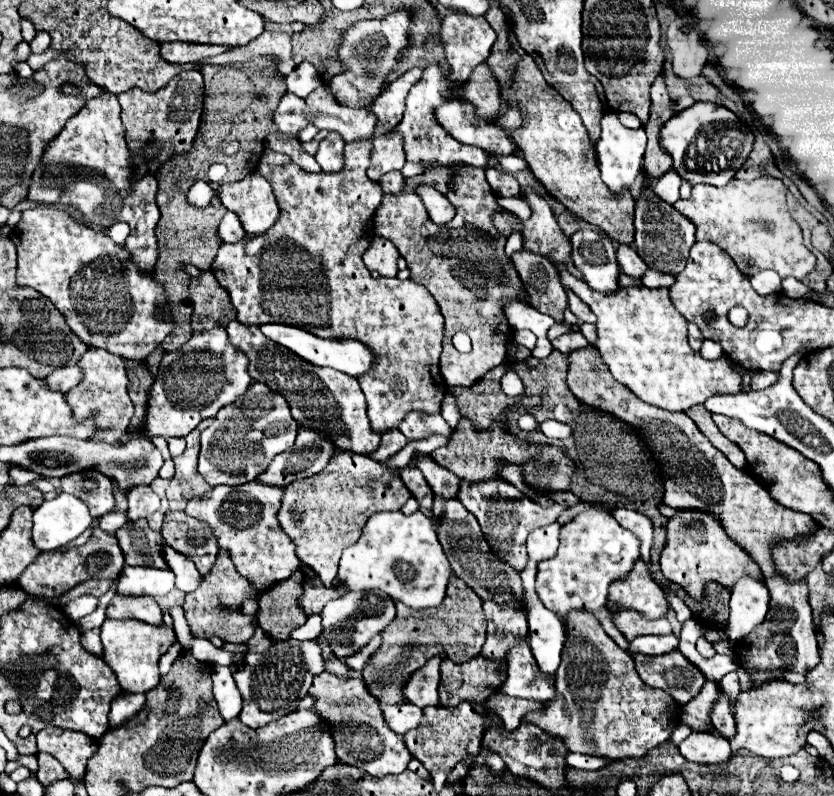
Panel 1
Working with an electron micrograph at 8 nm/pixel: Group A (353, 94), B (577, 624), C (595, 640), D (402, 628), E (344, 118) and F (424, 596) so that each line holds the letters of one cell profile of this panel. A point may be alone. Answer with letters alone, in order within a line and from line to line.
A
B C
D
E
F

